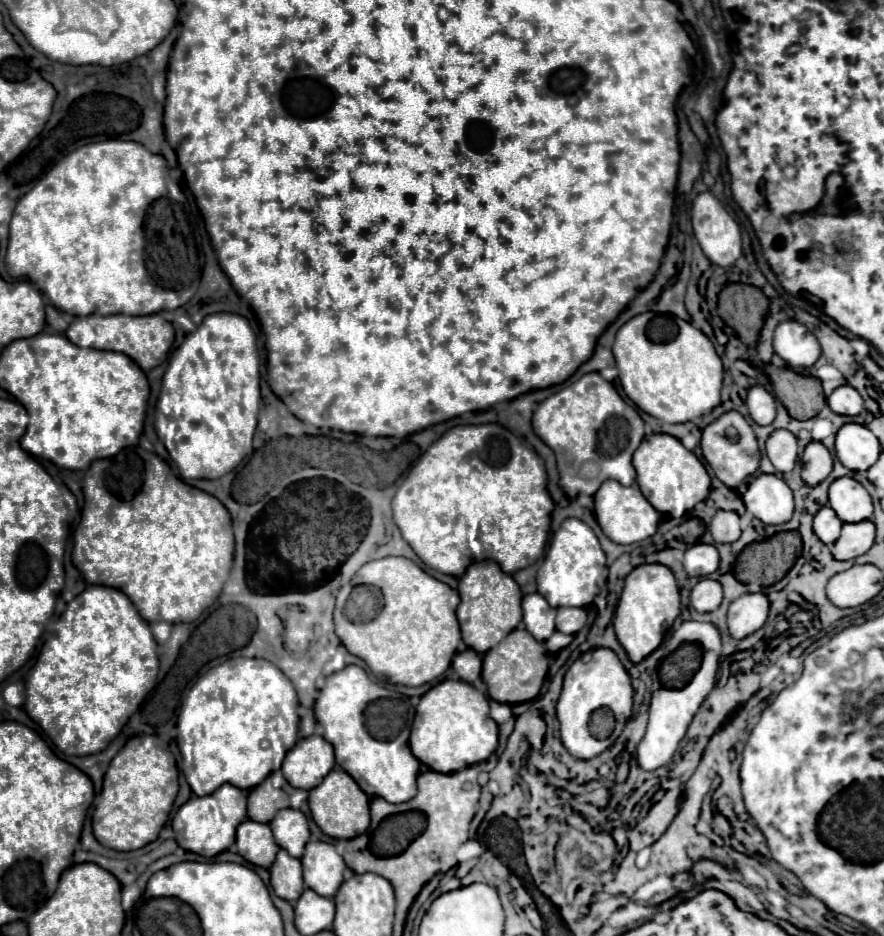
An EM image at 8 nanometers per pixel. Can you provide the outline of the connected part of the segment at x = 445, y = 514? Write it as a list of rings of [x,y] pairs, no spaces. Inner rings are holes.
[[[500,424],[454,426],[448,430],[416,460],[392,500],[394,522],[402,538],[426,566],[450,576],[462,576],[476,560],[494,560],[508,574],[534,564],[548,542],[552,508],[542,458]]]

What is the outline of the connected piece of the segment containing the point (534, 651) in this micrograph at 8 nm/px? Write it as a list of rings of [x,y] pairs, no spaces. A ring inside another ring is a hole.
[[[516,628],[514,632],[510,632],[498,646],[494,646],[494,650],[488,650],[484,656],[482,680],[488,686],[488,696],[496,702],[520,704],[520,702],[534,700],[544,684],[546,674],[548,674],[546,648],[542,642],[532,638],[524,628]],[[496,648],[512,648],[512,650],[508,652],[508,650],[496,650]]]

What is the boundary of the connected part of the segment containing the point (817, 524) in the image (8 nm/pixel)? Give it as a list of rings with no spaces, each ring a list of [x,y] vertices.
[[[824,506],[814,516],[814,534],[828,546],[836,542],[836,538],[840,536],[840,528],[842,528],[842,522],[830,506]]]

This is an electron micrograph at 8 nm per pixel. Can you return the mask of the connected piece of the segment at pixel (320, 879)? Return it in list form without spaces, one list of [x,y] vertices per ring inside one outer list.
[[[308,842],[302,860],[303,879],[306,887],[332,898],[344,880],[346,864],[336,848],[328,842]]]

